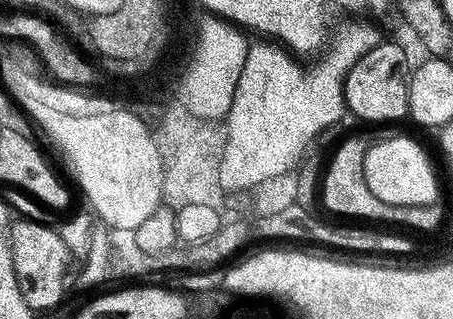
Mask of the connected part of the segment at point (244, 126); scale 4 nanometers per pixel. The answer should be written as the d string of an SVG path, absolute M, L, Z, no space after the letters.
M342 22L337 28L333 29L330 36L330 45L327 50L319 57L320 61L303 67L303 64L299 59L296 59L288 50L275 41L269 41L264 38L260 38L251 41L248 45L246 62L243 63L242 73L238 78L238 85L234 90L234 98L230 106L225 109L224 116L226 116L226 122L223 121L222 127L224 130L224 140L222 154L219 156L219 162L214 170L214 178L216 176L221 191L236 191L236 190L251 190L258 182L268 180L274 177L280 177L285 174L291 173L296 167L294 167L302 158L306 148L311 144L312 140L320 133L322 133L328 126L338 121L343 115L345 116L347 108L345 106L345 78L349 74L350 69L354 64L360 60L363 54L366 54L381 43L382 36L376 32L375 28L364 24L362 22Z

